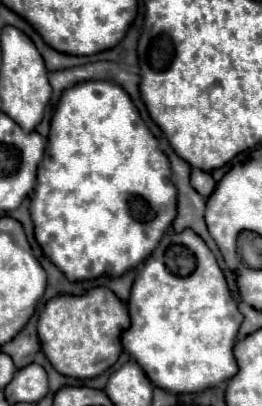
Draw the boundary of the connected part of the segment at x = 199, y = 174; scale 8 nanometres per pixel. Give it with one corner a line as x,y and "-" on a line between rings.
192,170
192,188
202,196
202,198
208,198
216,186
214,178
208,174
208,172
202,172
202,170

